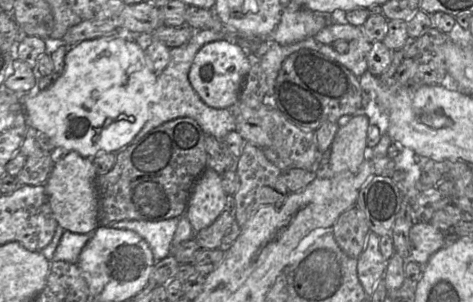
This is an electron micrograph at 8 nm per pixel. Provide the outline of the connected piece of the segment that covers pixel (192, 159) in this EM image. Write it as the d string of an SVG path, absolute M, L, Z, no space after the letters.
M179 117L151 129L138 142L116 155L112 169L96 176L99 225L121 220L158 221L184 215L191 189L207 167L205 134L190 117Z

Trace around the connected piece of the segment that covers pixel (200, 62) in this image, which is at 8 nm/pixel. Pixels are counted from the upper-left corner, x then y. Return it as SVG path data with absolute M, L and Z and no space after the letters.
M219 40L204 45L196 54L189 71L189 82L202 101L213 108L236 105L250 63L247 51L234 41Z

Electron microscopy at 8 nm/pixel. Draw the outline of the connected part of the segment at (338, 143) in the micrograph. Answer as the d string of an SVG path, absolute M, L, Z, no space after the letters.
M355 114L340 124L330 147L330 168L333 174L356 173L362 162L369 157L369 125L365 114Z

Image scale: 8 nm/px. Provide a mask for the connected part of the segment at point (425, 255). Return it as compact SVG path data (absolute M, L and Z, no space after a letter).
M416 222L409 234L410 257L419 265L425 265L430 257L443 248L447 241L442 231L430 222Z

